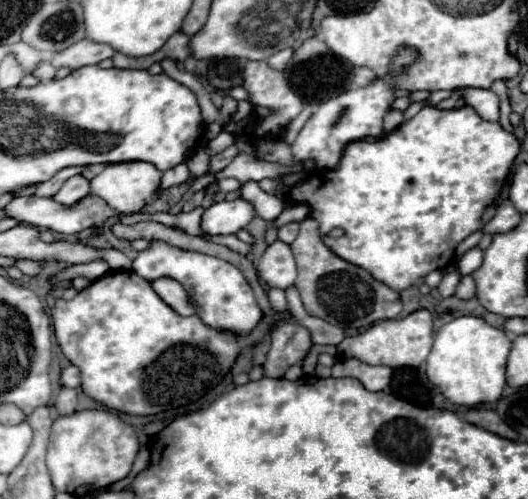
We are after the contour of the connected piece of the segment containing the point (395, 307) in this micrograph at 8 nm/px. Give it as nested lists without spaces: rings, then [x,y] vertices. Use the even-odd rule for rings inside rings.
[[[311,217],[301,221],[297,239],[291,243],[295,261],[297,261],[297,279],[295,287],[301,293],[303,307],[309,315],[319,317],[341,329],[361,329],[381,319],[393,319],[401,313],[403,303],[399,291],[377,281],[365,269],[337,257],[321,239],[319,223]]]

